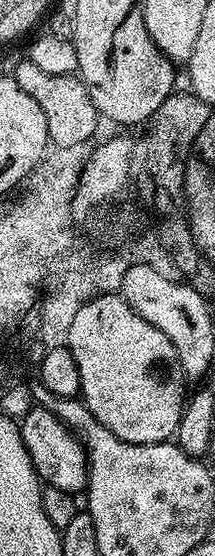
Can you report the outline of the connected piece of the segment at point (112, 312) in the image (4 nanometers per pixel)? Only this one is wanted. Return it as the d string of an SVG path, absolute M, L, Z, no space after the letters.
M117 292L95 295L73 310L71 323L65 326L65 344L80 371L80 397L92 415L113 435L130 444L160 444L169 442L178 432L182 410L188 400L188 382L182 376L176 347L152 323L142 318L125 297Z

